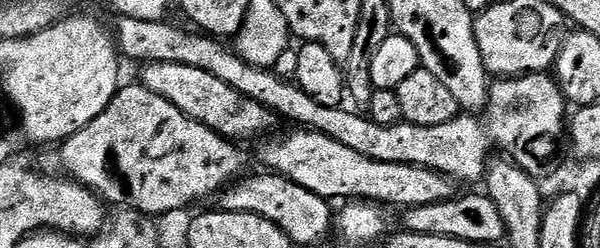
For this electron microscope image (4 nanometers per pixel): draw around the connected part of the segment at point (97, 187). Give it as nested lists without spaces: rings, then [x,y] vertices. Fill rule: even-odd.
[[[134,85],[134,87],[122,86],[117,92],[117,96],[107,105],[107,109],[103,113],[99,113],[99,117],[95,117],[95,121],[91,121],[91,125],[87,125],[83,129],[79,129],[79,133],[75,133],[70,139],[65,140],[56,148],[57,151],[57,167],[56,170],[62,176],[71,177],[74,183],[81,183],[88,191],[92,191],[98,199],[106,204],[120,205],[125,209],[141,211],[144,215],[150,217],[158,217],[157,215],[165,215],[168,211],[181,211],[184,207],[189,207],[192,203],[197,203],[200,199],[205,199],[208,195],[216,196],[225,190],[230,183],[242,178],[245,167],[245,155],[240,151],[236,142],[224,139],[219,133],[212,131],[207,125],[203,125],[199,121],[195,121],[191,117],[187,117],[183,113],[179,113],[179,109],[175,109],[175,105],[171,105],[171,101],[163,101],[163,97],[159,97],[159,93],[151,93],[151,89]]]

